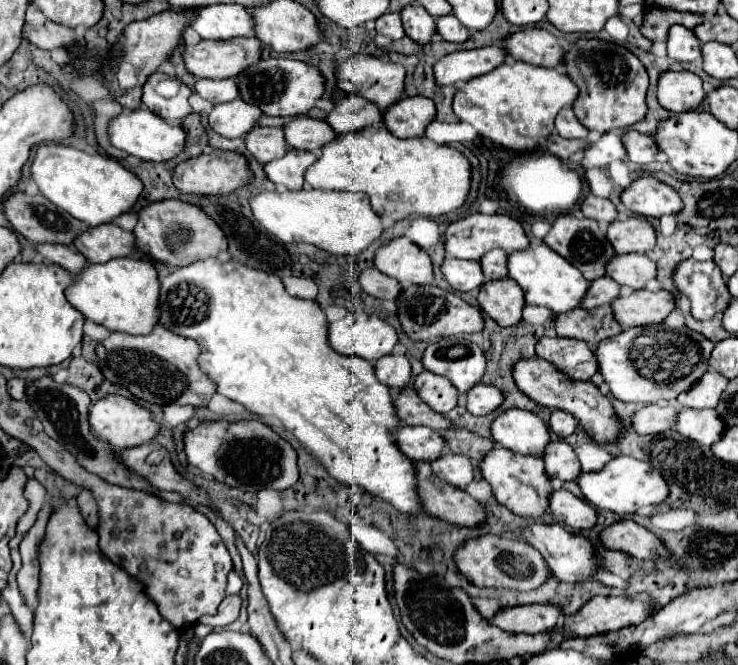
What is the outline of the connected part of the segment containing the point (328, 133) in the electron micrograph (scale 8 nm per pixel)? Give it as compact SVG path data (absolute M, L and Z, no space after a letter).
M296 117L288 125L284 125L284 137L286 143L294 149L318 153L322 145L326 145L336 135L330 125L326 125L326 121L318 121L312 117Z

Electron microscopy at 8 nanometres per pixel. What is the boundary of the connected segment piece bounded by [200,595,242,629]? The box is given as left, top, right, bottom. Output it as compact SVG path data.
M234 595L234 597L224 597L224 601L220 603L218 607L218 613L214 617L202 617L200 623L204 625L210 625L212 629L220 629L220 627L226 627L230 625L232 621L238 619L238 613L240 613L240 597Z

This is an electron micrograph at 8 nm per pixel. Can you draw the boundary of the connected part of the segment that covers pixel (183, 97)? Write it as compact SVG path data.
M156 73L156 75L150 75L146 85L142 87L144 95L142 95L142 103L156 115L160 115L162 119L166 121L182 121L186 115L192 113L192 107L188 103L188 97L190 97L190 87L182 81L178 81L178 91L172 95L172 97L162 97L158 91L156 91L156 85L164 79L164 75Z

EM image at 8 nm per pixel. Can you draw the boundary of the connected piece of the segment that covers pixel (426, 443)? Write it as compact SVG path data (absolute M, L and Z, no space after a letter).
M396 427L392 437L398 449L412 461L432 461L444 453L444 439L438 431L426 427Z

